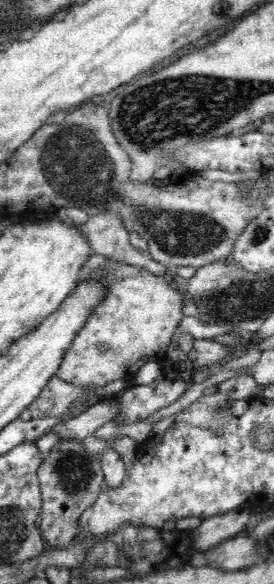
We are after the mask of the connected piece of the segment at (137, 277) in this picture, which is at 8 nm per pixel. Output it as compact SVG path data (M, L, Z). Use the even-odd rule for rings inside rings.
M99 254L89 255L81 266L78 281L89 277L102 277L106 294L65 351L56 377L76 386L95 388L119 379L132 384L136 373L148 362L160 365L165 361L173 334L183 319L183 296L177 291L176 284L169 284L164 276L155 276L143 267L113 261Z

